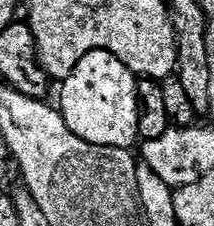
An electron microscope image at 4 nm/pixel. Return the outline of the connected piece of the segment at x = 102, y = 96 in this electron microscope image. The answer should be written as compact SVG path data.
M93 51L76 65L70 75L61 80L60 110L68 129L84 141L101 147L133 148L139 142L136 97L138 79L112 53Z

